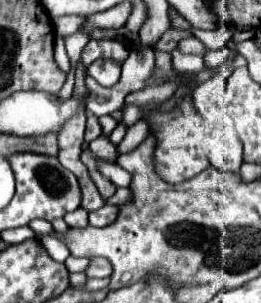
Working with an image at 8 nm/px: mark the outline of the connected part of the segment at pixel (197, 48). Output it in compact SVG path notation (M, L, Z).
M189 36L189 38L185 38L185 40L181 40L179 42L179 46L177 46L183 54L199 54L199 56L205 56L205 46L203 44L199 44L199 40L197 38L193 38L193 36Z

